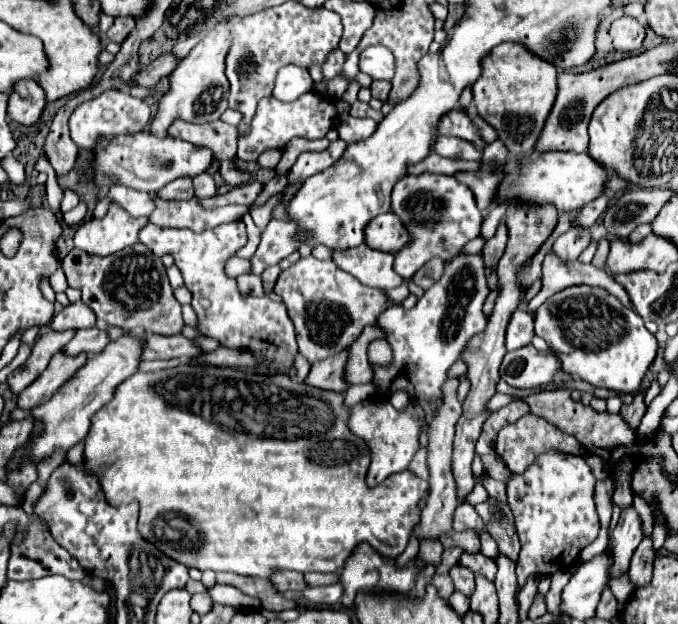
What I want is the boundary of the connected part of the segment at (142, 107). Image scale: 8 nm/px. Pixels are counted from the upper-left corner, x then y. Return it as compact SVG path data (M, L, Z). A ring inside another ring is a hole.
M112 88L110 92L102 92L102 96L92 98L88 102L82 102L70 116L70 136L74 144L82 150L92 150L98 136L112 138L114 134L134 134L144 130L150 124L152 110L144 100L138 100L130 96L126 90Z

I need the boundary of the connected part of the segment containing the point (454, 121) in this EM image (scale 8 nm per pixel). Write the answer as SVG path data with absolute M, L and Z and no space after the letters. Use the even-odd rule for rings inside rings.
M454 108L454 110L446 112L446 116L442 116L440 126L438 126L438 134L470 140L474 144L474 148L480 148L480 152L486 146L486 142L482 140L472 116L466 110L460 110L460 108Z

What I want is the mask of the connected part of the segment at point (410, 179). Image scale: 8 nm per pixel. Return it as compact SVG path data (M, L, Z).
M420 174L420 176L402 176L392 192L390 210L406 224L410 232L410 244L398 250L394 256L394 270L402 278L412 278L414 272L432 258L450 260L460 254L466 242L480 234L482 214L476 208L474 194L454 176L442 174Z

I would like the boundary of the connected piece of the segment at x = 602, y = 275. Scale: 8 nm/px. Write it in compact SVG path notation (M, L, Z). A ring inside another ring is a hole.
M552 252L544 258L544 266L542 266L542 290L530 300L528 310L536 312L536 308L550 298L554 292L568 288L568 286L576 286L576 284L590 284L590 286L600 286L606 288L612 296L616 296L618 300L622 300L622 304L626 304L626 308L632 308L630 298L626 294L626 290L604 270L594 268L592 264L580 264L578 260L574 262L562 262L558 260Z

